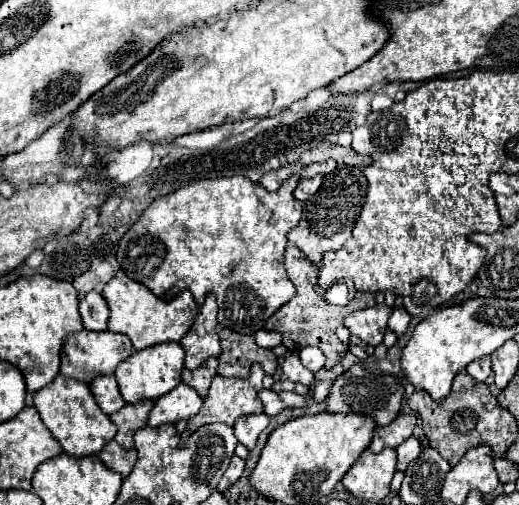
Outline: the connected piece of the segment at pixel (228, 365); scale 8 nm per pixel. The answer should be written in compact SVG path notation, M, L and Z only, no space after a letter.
M230 328L218 330L222 354L218 356L218 374L224 378L246 378L253 363L262 364L266 374L276 372L276 356L270 348L261 348L253 336L238 334Z

